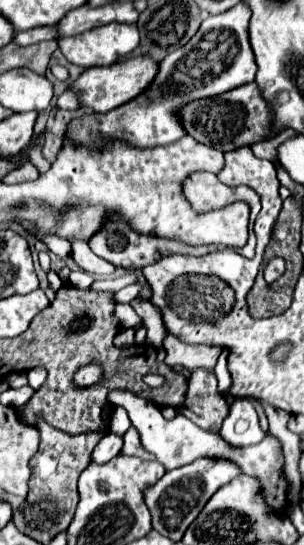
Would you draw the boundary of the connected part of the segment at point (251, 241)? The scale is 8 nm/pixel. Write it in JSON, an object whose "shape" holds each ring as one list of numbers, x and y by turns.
{"shape":[[196,171,190,173,182,181,182,195,188,199,190,207,194,211,214,211,218,205,230,205,236,201,244,201,250,206,250,220,248,245,236,249,242,257,252,259,254,249,256,249,256,235,253,226,260,212,260,197,253,189,240,185,229,187,221,183,218,177,210,172]]}

